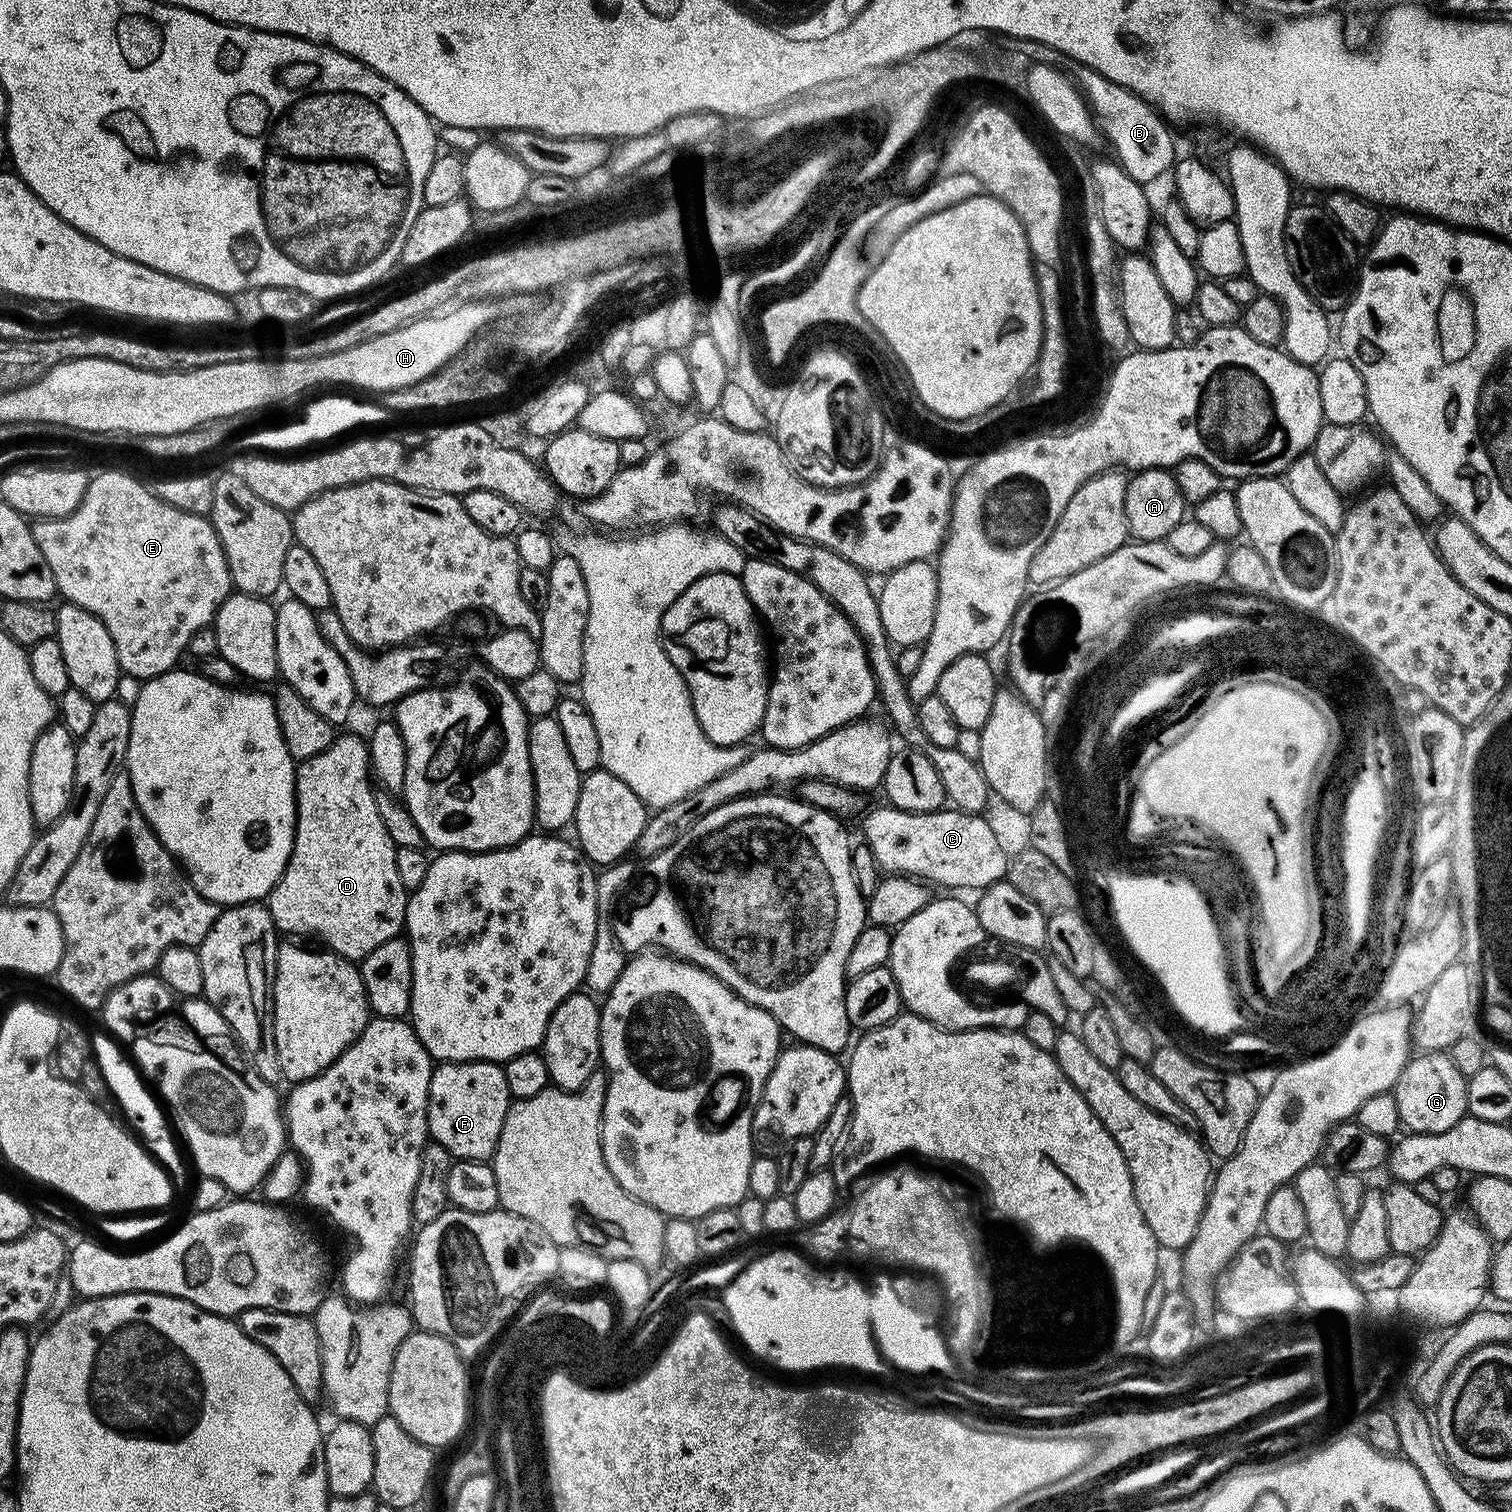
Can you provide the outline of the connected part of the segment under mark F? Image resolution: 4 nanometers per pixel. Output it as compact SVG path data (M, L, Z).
M488 1060L437 1063L432 1069L428 1091L428 1135L435 1143L446 1146L456 1160L491 1161L512 1101L501 1065Z

